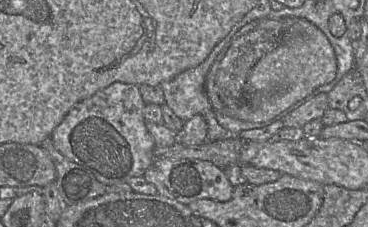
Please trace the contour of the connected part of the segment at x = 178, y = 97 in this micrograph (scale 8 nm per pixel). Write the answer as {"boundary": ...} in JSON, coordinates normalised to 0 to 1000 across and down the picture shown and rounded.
{"boundary":[[[595,185],[543,286],[484,326],[435,370],[448,458],[503,542],[530,507],[546,507],[563,542],[563,612],[573,626],[617,617],[636,595],[590,533],[557,405],[557,352],[587,251],[606,216]]]}

